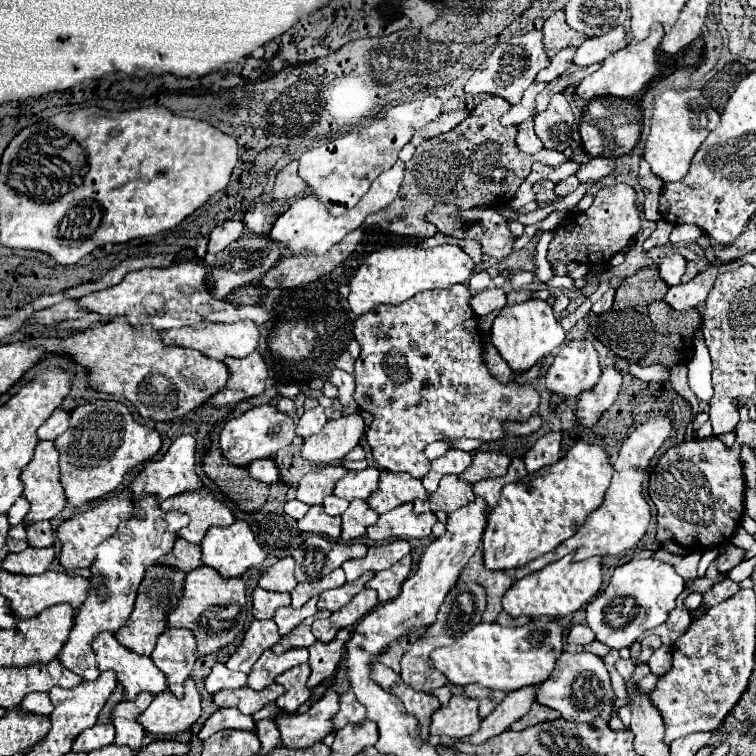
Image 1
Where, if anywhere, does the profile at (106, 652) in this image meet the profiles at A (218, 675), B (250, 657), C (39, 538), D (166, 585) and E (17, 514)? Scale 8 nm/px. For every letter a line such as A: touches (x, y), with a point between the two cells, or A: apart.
A: apart
B: apart
C: apart
D: touches (127, 647)
E: apart

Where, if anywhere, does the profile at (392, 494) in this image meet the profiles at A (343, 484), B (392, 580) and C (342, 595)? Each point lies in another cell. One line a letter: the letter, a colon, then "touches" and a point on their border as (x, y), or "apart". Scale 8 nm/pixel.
A: touches (377, 486)
B: apart
C: apart

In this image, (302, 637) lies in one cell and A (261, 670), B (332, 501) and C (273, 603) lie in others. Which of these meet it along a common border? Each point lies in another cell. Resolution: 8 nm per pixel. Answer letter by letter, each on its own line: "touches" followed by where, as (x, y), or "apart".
A: touches (288, 649)
B: apart
C: apart

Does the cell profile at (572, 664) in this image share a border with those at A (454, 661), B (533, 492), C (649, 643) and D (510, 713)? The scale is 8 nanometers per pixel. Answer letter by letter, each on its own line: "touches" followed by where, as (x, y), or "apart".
A: touches (553, 668)
B: apart
C: apart
D: touches (536, 692)

